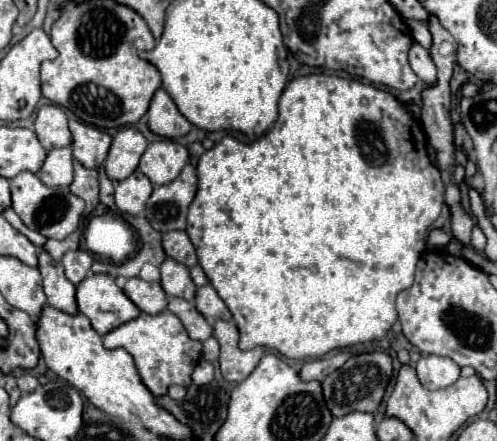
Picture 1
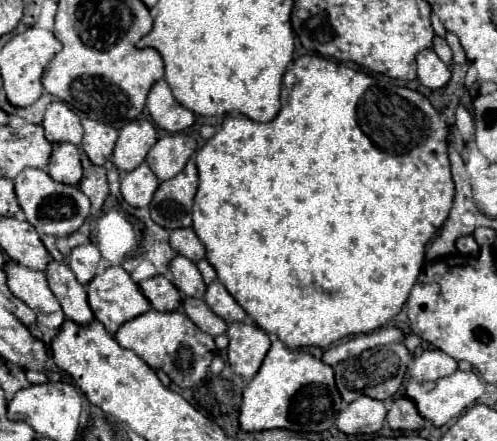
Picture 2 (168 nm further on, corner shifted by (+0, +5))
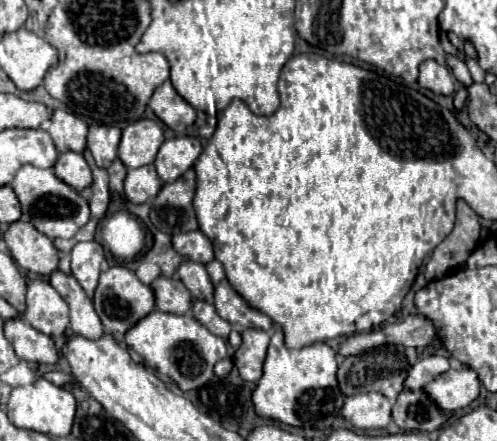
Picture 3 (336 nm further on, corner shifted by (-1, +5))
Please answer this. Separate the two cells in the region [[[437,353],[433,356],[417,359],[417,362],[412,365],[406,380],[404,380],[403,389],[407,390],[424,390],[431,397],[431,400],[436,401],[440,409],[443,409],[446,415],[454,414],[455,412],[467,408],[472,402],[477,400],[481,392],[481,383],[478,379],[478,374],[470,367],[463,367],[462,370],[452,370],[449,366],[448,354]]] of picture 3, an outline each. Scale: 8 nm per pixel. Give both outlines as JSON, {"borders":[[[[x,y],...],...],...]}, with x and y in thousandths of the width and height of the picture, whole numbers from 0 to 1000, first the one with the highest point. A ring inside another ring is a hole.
{"borders":[[[[889,800],[861,807],[861,812],[841,810],[839,821],[829,828],[817,853],[817,862],[813,862],[811,882],[849,884],[877,853],[885,853],[885,848],[907,839],[901,803],[891,800],[893,807],[885,807],[885,803]]],[[[946,832],[930,839],[901,839],[853,875],[867,907],[877,909],[897,941],[940,925],[960,907],[968,889],[968,868],[962,848]]]]}

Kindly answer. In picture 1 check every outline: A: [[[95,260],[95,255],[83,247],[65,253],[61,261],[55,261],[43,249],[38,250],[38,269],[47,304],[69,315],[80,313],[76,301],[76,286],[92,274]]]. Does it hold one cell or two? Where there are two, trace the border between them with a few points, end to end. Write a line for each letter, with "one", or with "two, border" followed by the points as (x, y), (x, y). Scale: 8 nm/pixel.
A: two, border (60, 261), (64, 274), (76, 285)

